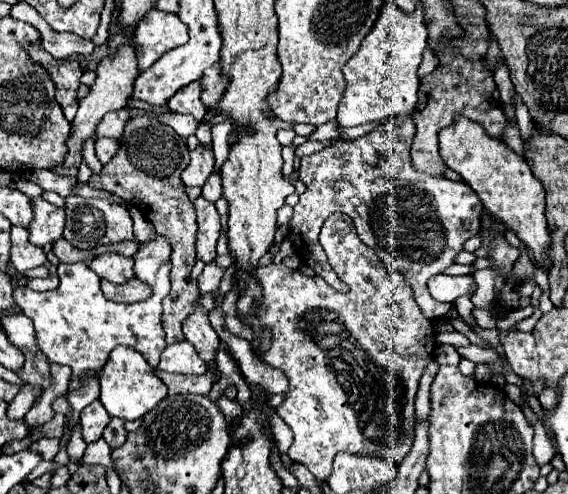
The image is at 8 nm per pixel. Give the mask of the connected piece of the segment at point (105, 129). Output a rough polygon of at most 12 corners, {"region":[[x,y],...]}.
{"region":[[110,111],[98,123],[96,137],[120,139],[130,115]]}

